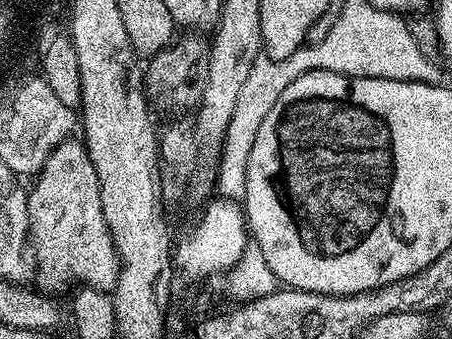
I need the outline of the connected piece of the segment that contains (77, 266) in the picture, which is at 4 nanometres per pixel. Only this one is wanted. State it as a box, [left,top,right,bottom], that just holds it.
[27,138,121,294]

